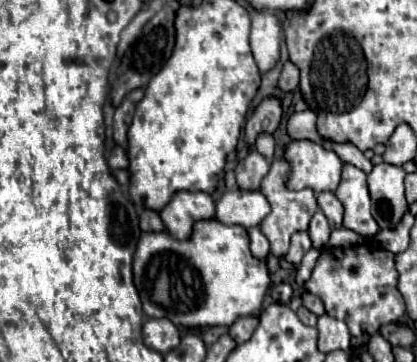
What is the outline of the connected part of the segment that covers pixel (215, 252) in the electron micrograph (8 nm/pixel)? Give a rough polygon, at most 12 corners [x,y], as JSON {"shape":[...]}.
{"shape":[[242,225],[142,233],[148,317],[232,325],[258,315],[266,259]]}

